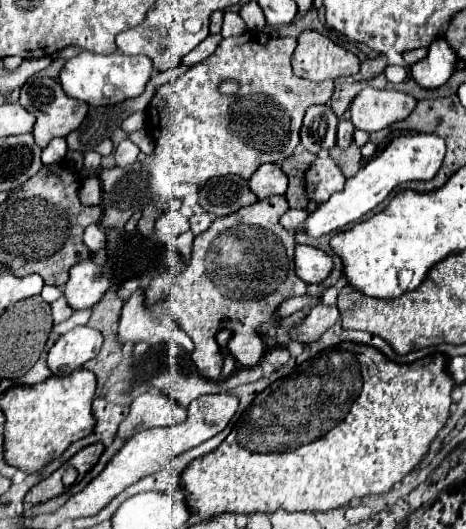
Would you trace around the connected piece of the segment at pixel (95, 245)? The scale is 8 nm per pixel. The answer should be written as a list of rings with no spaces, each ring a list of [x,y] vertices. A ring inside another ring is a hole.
[[[92,224],[84,230],[84,244],[88,246],[90,252],[104,248],[104,240],[106,240],[106,230],[100,224]]]

